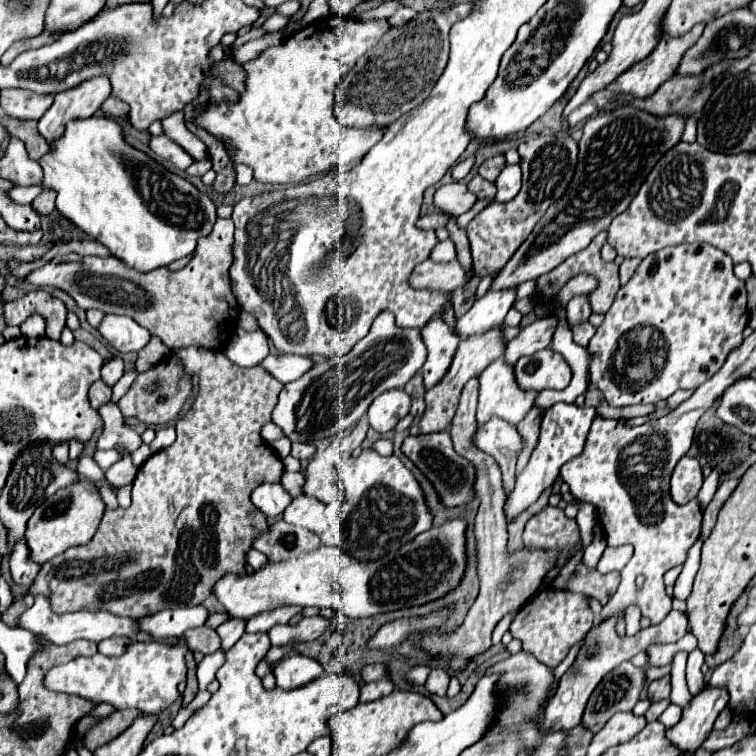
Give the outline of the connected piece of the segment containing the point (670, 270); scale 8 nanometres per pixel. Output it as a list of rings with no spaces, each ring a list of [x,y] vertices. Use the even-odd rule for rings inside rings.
[[[693,243],[693,245],[673,245],[673,247],[665,247],[657,253],[651,253],[649,257],[645,257],[641,261],[633,279],[629,279],[629,283],[625,283],[617,291],[611,309],[605,313],[603,323],[597,327],[597,333],[593,335],[593,339],[589,343],[589,351],[593,353],[593,361],[589,365],[589,381],[601,389],[601,393],[605,395],[605,399],[611,407],[625,407],[625,405],[635,405],[635,403],[657,403],[657,401],[663,401],[665,397],[669,397],[671,393],[675,393],[677,389],[697,389],[699,385],[703,385],[709,377],[713,377],[721,369],[729,351],[735,349],[737,345],[741,345],[743,329],[749,321],[745,303],[747,303],[745,281],[741,281],[733,275],[733,261],[727,253],[721,253],[721,249],[717,249],[709,243]]]

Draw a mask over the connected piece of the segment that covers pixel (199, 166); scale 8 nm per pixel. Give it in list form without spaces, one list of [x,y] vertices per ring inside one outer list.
[[[205,157],[205,159],[201,159],[201,161],[195,161],[195,165],[187,169],[187,173],[201,177],[201,175],[205,175],[209,169],[213,169],[213,163],[211,163],[209,157]]]

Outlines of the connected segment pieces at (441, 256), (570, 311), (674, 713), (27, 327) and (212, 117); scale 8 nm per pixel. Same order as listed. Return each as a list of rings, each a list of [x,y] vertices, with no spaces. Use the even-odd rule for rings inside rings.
[[[451,239],[441,241],[441,243],[431,251],[431,259],[433,259],[435,263],[449,263],[449,261],[457,259],[457,253],[455,253],[455,247],[453,247]]]
[[[585,295],[573,297],[567,303],[567,321],[569,321],[569,325],[581,325],[589,319],[589,315],[591,315],[591,307],[589,307]]]
[[[671,703],[663,713],[661,713],[661,717],[659,717],[659,721],[665,725],[665,727],[673,727],[679,719],[681,719],[681,713],[683,713],[683,709],[679,707],[679,705],[675,705],[675,703]]]
[[[33,315],[21,325],[21,333],[25,337],[43,337],[45,335],[45,321],[39,315]]]
[[[329,15],[307,27],[285,37],[281,45],[269,47],[259,57],[241,63],[245,69],[245,91],[237,101],[207,101],[193,109],[193,123],[207,133],[211,133],[237,165],[249,165],[257,173],[257,181],[289,185],[301,183],[317,173],[329,173],[339,165],[353,165],[365,157],[365,153],[383,137],[385,127],[371,125],[369,129],[353,129],[339,125],[333,117],[333,91],[335,83],[353,69],[357,57],[363,57],[377,41],[391,29],[389,19],[357,19],[357,17],[337,17]]]

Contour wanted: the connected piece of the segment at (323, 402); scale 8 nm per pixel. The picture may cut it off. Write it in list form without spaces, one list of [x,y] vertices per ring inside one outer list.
[[[383,311],[373,321],[369,335],[365,335],[361,341],[357,341],[357,345],[353,345],[353,349],[349,353],[341,355],[339,359],[329,357],[329,359],[323,359],[321,363],[315,363],[313,369],[309,369],[297,381],[287,383],[283,387],[283,391],[279,393],[279,403],[273,409],[273,423],[279,425],[285,433],[285,437],[289,437],[291,441],[313,443],[317,439],[333,437],[339,431],[355,427],[377,395],[381,395],[387,389],[395,389],[395,387],[403,389],[405,383],[423,367],[425,357],[427,357],[427,349],[421,339],[421,333],[417,329],[397,329],[393,313]]]

